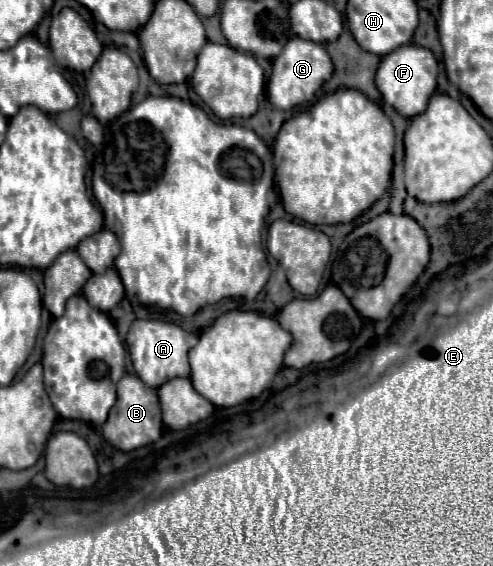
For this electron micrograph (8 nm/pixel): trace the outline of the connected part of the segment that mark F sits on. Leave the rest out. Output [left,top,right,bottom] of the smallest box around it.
[376,43,438,119]

